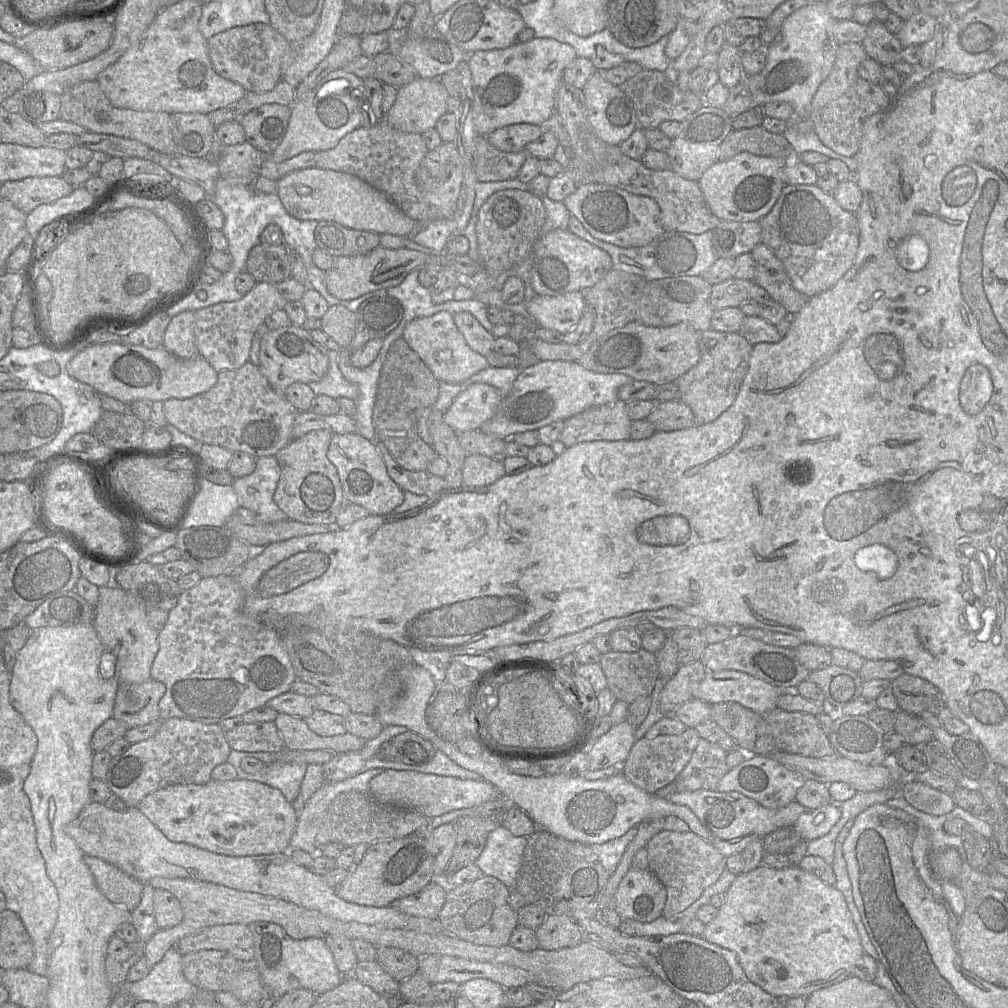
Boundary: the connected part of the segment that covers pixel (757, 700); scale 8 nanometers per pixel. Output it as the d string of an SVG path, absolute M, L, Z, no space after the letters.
M738 670L707 671L705 678L696 686L694 698L709 704L736 702L758 713L766 714L777 708L777 700L782 690L758 677Z

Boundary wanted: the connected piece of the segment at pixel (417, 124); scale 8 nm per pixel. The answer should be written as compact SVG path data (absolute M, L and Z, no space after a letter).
M417 77L399 88L386 120L397 130L422 134L447 112L448 97L440 79Z

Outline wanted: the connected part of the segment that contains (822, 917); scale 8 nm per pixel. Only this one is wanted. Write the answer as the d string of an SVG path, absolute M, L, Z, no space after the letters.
M762 864L748 873L739 874L727 890L718 915L706 924L702 936L734 951L749 980L780 999L808 996L844 980L864 954L844 895L835 886L828 885L799 866L775 869Z

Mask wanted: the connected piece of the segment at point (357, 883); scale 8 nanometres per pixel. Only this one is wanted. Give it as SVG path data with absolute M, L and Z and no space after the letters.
M415 832L402 838L368 844L368 849L348 877L335 887L344 900L361 905L383 907L417 893L435 881L433 844L429 832Z

